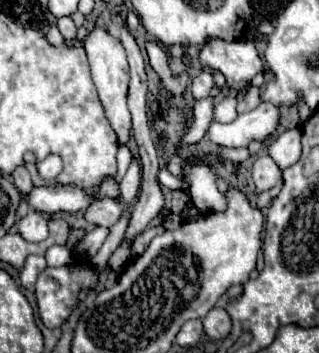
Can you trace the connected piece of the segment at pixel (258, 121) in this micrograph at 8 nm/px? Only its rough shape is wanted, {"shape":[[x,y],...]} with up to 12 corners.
{"shape":[[270,102],[240,114],[230,124],[212,122],[218,146],[240,148],[264,142],[280,124]]}

